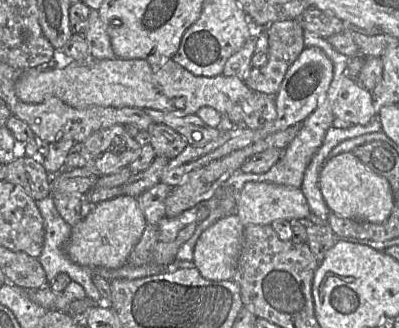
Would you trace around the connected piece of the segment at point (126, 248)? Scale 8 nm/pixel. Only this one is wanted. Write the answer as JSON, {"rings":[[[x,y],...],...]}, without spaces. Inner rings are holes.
{"rings":[[[128,195],[101,201],[95,204],[85,218],[71,228],[66,253],[74,263],[86,267],[118,269],[139,242],[147,222],[139,207],[138,199]]]}

